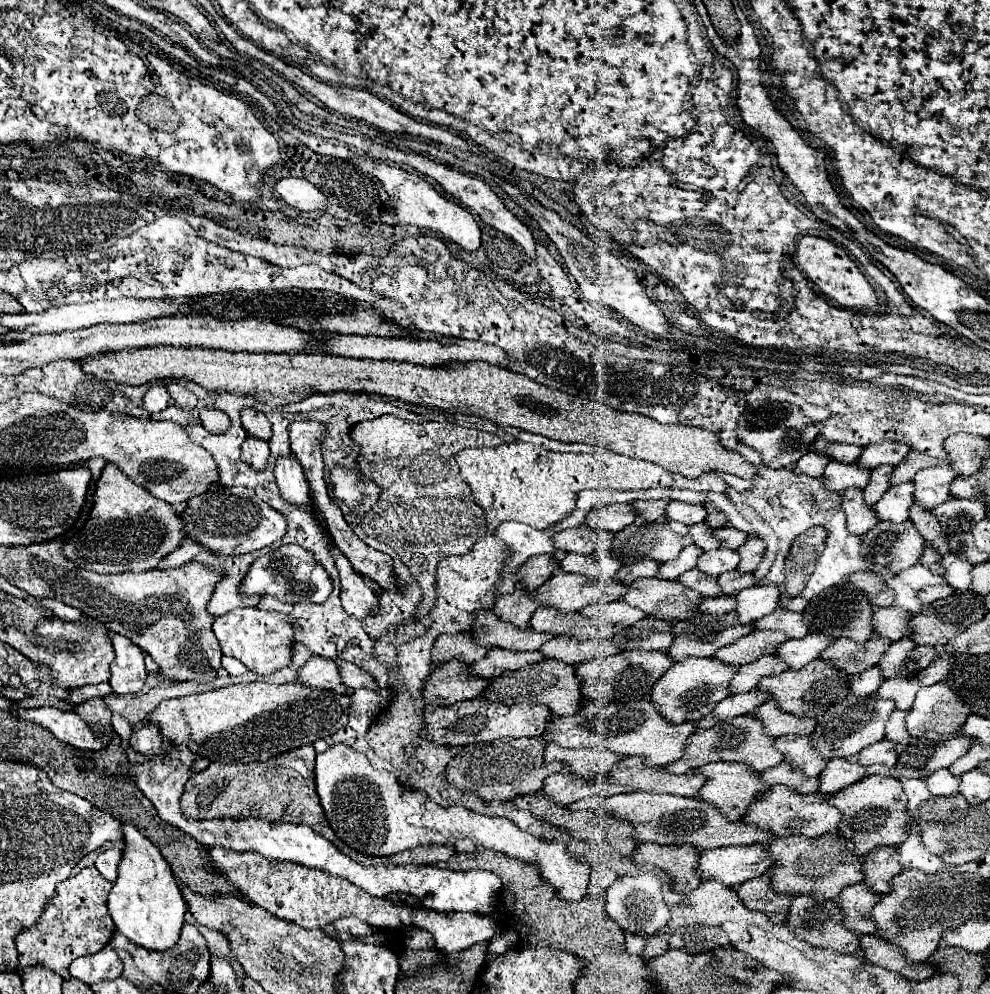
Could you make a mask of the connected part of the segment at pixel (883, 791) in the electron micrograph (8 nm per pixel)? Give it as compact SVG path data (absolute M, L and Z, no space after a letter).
M866 776L850 788L842 788L826 798L828 804L842 812L838 832L842 838L854 842L856 856L866 856L878 846L898 846L908 838L908 816L906 816L906 794L896 778Z

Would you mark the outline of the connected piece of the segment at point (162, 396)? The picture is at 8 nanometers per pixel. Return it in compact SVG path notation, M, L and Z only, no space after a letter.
M152 386L144 398L142 398L142 406L144 410L148 410L150 414L164 410L166 406L170 406L170 396L166 392L166 386Z

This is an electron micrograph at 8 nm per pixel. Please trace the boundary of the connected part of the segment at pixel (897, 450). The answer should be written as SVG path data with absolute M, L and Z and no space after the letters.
M880 442L880 444L872 444L866 446L862 450L862 456L858 458L856 466L858 468L868 468L874 470L882 464L890 464L890 466L898 466L902 462L902 458L908 454L908 446L898 444L898 442Z

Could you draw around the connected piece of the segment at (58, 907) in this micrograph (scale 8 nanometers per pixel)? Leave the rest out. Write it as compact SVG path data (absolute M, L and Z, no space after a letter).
M82 868L76 876L60 882L56 888L56 896L52 904L40 916L40 924L28 928L16 938L18 948L18 972L30 966L44 966L56 974L70 976L68 966L74 958L94 954L108 944L114 934L114 924L108 914L108 894L112 884L102 878L102 874L94 868Z

